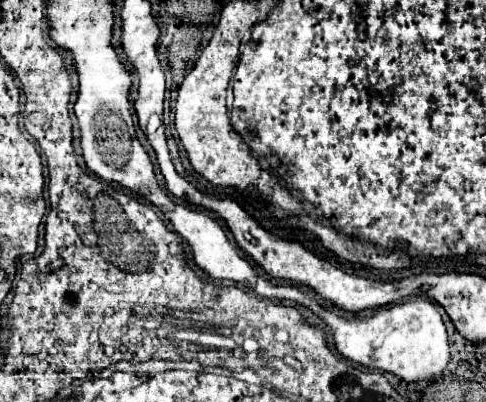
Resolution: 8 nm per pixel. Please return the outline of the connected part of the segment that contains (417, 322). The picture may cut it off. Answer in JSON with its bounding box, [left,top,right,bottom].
[267,283,449,381]

